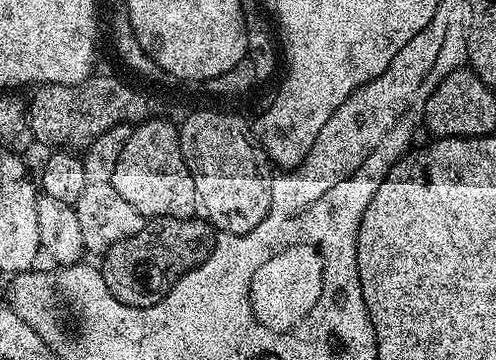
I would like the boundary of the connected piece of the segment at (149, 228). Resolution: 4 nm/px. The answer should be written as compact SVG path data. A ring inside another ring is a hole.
M200 216L190 218L149 218L144 223L142 232L114 244L102 256L99 263L102 280L106 280L106 288L110 288L110 296L127 306L146 308L158 304L174 288L174 284L186 272L190 272L206 256L210 256L212 245L215 244L217 235L211 222Z

